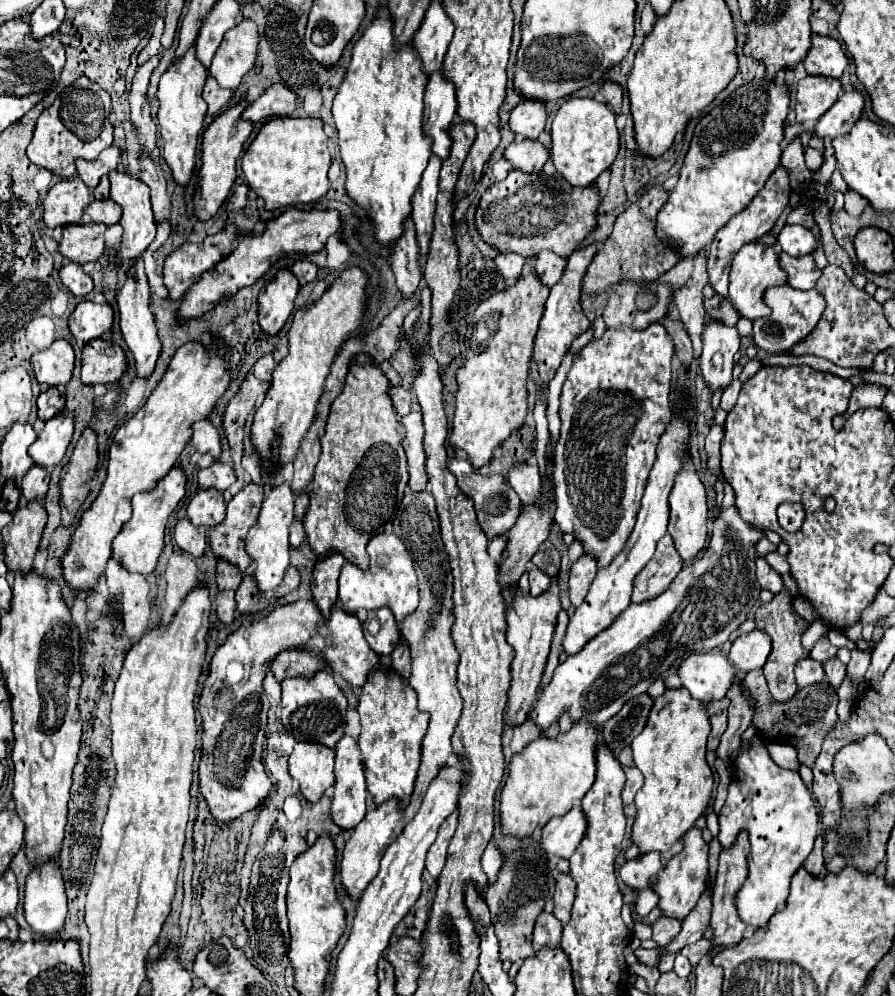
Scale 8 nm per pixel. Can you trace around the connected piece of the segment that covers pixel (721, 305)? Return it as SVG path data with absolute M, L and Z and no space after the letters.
M719 295L705 299L705 311L707 311L707 319L721 319L725 325L737 325L739 321L739 313L731 305L731 301L721 299Z

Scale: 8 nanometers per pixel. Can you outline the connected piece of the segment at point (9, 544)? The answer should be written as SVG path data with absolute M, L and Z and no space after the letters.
M29 501L25 507L13 513L11 523L7 523L3 529L5 563L11 571L29 573L33 569L33 557L39 549L45 523L47 511L39 501Z

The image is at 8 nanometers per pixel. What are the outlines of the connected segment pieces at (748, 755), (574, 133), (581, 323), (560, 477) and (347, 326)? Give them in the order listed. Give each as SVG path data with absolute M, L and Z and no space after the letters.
M753 745L741 751L733 761L731 773L727 799L719 811L717 839L723 849L729 849L741 831L749 833L749 873L735 895L735 907L745 925L765 927L765 923L785 907L791 877L813 849L819 815L799 773L777 767L765 745Z
M595 99L565 101L553 119L551 137L551 161L565 177L565 181L573 187L589 187L591 183L595 183L595 179L611 167L619 151L619 131L615 125L615 113L609 111L605 103L599 103Z
M589 245L585 249L577 249L573 255L569 255L567 267L565 267L565 273L563 273L561 281L549 293L549 299L545 303L545 313L541 317L539 331L537 331L537 337L535 337L533 359L531 359L537 365L537 373L539 373L537 385L539 387L549 385L549 381L555 377L555 373L561 365L561 359L569 351L573 339L579 337L583 331L587 331L591 327L591 321L585 317L585 313L581 309L581 281L583 281L583 275L587 271L595 251L597 251L597 247Z
M653 323L643 331L631 327L609 327L601 339L591 339L575 353L561 391L561 437L555 445L555 523L561 531L571 531L581 541L585 553L597 557L597 567L609 565L621 553L647 485L649 471L655 461L655 449L671 421L671 359L673 341L661 323Z
M351 267L329 285L317 303L295 313L293 325L289 329L289 355L275 367L271 387L263 405L257 409L251 427L251 443L259 457L265 461L263 469L271 469L269 445L277 435L281 437L281 465L287 465L295 459L299 441L303 441L307 429L313 425L315 403L321 395L323 381L329 375L329 367L349 333L361 325L365 311L365 287L367 275L361 269Z

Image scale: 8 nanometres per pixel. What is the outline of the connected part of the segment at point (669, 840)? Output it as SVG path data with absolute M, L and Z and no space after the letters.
M685 687L681 689L667 689L659 699L655 699L655 705L649 713L649 721L641 735L631 743L633 747L633 761L635 767L643 773L645 783L635 795L635 807L637 817L633 821L631 841L639 847L639 855L657 851L661 853L661 865L665 865L671 857L675 857L681 847L681 837L695 825L695 821L705 813L705 807L711 799L713 791L713 773L705 761L705 743L709 735L709 715L705 713L705 707L701 701L693 699Z

